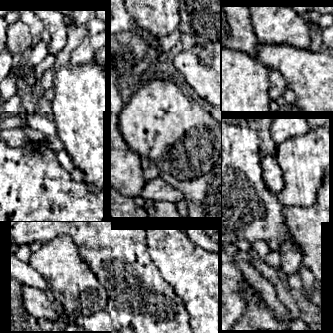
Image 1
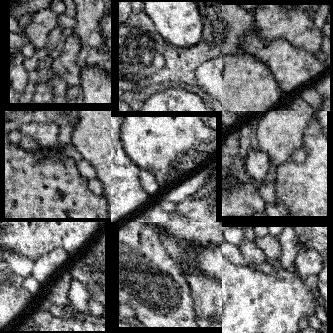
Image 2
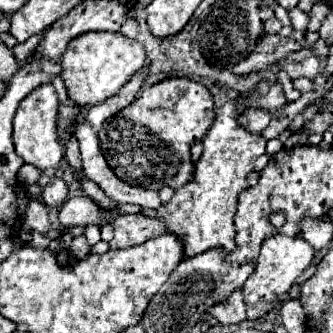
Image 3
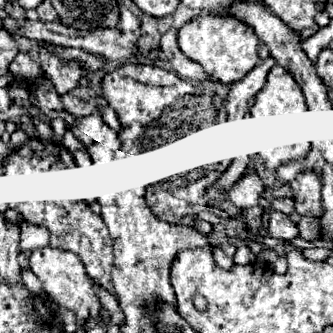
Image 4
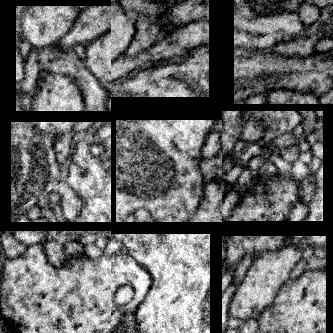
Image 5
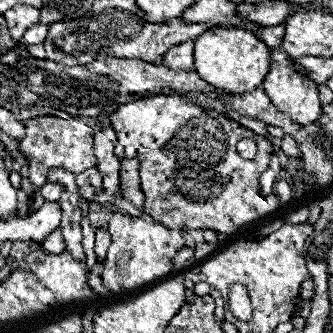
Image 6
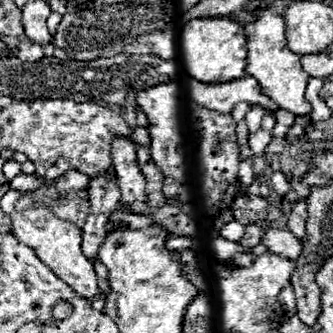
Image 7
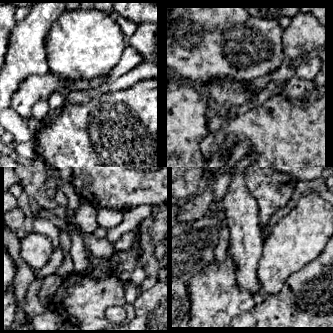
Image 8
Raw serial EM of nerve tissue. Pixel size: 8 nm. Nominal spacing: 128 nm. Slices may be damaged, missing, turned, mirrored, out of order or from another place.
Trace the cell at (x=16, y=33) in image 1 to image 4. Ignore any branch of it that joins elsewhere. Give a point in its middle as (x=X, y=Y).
(x=32, y=0)

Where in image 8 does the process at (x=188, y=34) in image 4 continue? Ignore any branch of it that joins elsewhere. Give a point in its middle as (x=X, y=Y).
(x=83, y=44)

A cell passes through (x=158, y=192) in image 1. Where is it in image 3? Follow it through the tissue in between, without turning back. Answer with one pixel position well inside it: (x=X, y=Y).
(x=95, y=169)

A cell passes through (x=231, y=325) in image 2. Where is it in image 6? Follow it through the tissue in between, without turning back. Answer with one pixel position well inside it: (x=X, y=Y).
(x=274, y=269)

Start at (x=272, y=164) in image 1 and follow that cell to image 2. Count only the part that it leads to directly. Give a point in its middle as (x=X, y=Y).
(x=257, y=165)

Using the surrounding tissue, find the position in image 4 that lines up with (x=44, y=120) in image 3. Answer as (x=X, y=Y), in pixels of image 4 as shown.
(x=275, y=102)

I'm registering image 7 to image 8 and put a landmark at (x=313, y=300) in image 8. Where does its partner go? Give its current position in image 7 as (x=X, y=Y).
(x=42, y=305)

